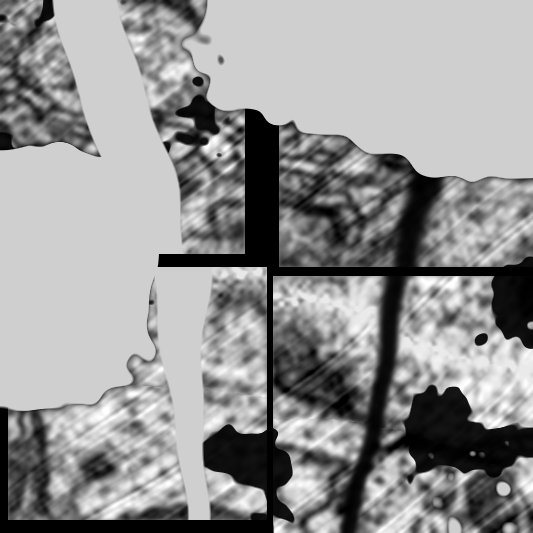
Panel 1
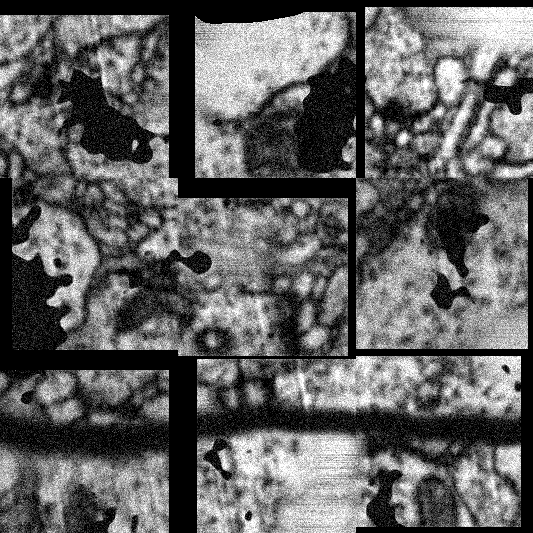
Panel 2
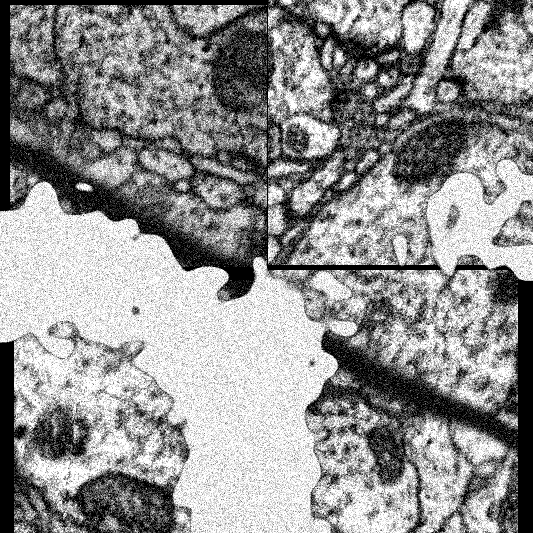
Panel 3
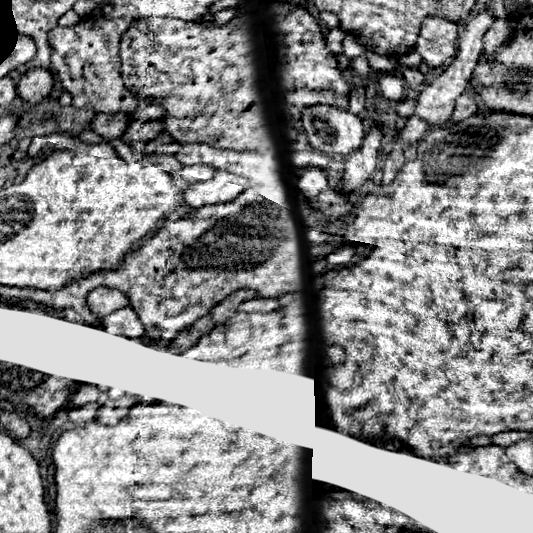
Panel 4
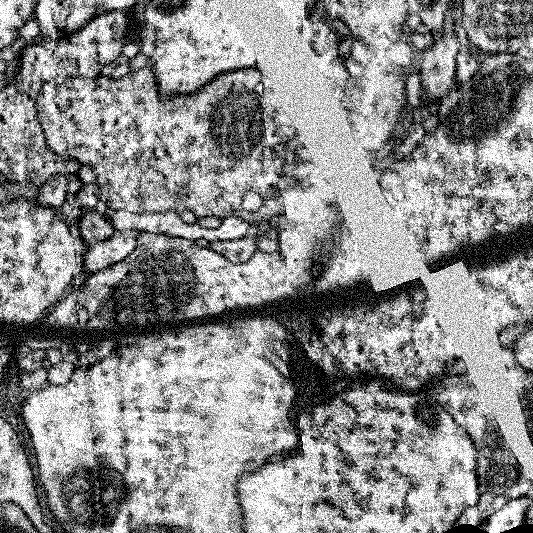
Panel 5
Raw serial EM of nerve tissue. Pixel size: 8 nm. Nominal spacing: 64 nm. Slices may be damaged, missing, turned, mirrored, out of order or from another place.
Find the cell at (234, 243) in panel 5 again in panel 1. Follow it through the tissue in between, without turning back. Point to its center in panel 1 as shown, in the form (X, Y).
(304, 186)

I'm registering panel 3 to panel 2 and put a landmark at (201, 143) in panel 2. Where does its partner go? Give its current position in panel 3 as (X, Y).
(163, 52)

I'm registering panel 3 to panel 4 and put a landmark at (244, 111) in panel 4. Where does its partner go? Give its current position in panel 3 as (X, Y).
(158, 98)

